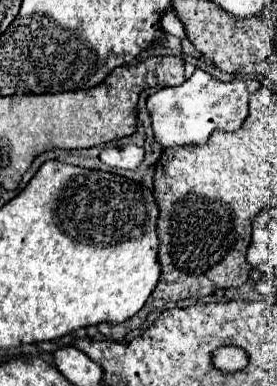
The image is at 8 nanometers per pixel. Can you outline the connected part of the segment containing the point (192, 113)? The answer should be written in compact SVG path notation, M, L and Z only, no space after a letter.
M196 68L194 74L180 86L168 86L152 94L146 102L146 108L152 114L152 126L156 140L162 148L168 146L188 146L204 144L212 130L238 130L248 118L248 96L260 88L256 80L232 80L220 82L208 72Z

